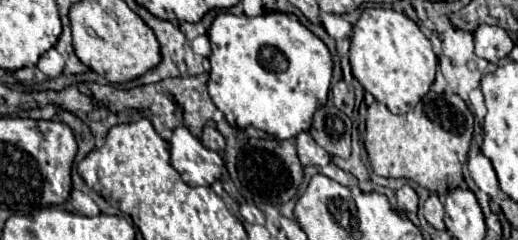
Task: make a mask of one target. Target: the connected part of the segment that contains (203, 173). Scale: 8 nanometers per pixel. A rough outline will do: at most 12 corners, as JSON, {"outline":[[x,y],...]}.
{"outline":[[186,127],[170,137],[170,165],[190,187],[212,185],[224,159]]}

